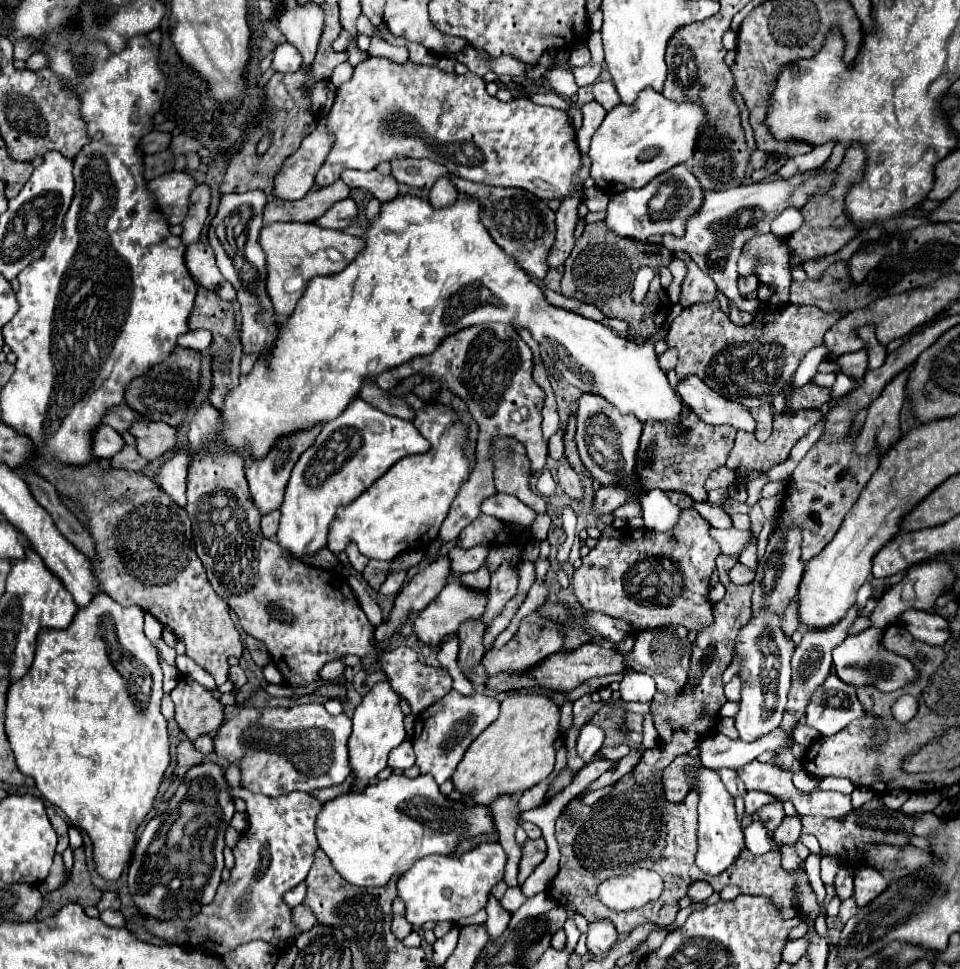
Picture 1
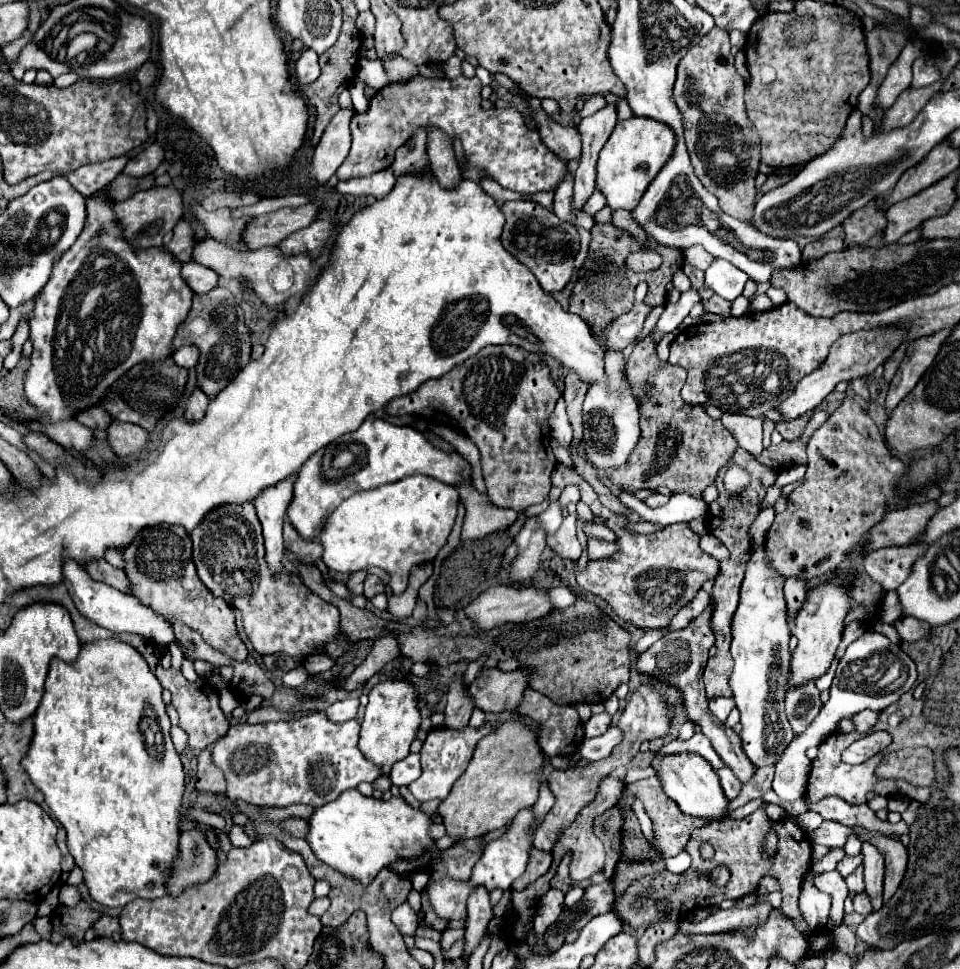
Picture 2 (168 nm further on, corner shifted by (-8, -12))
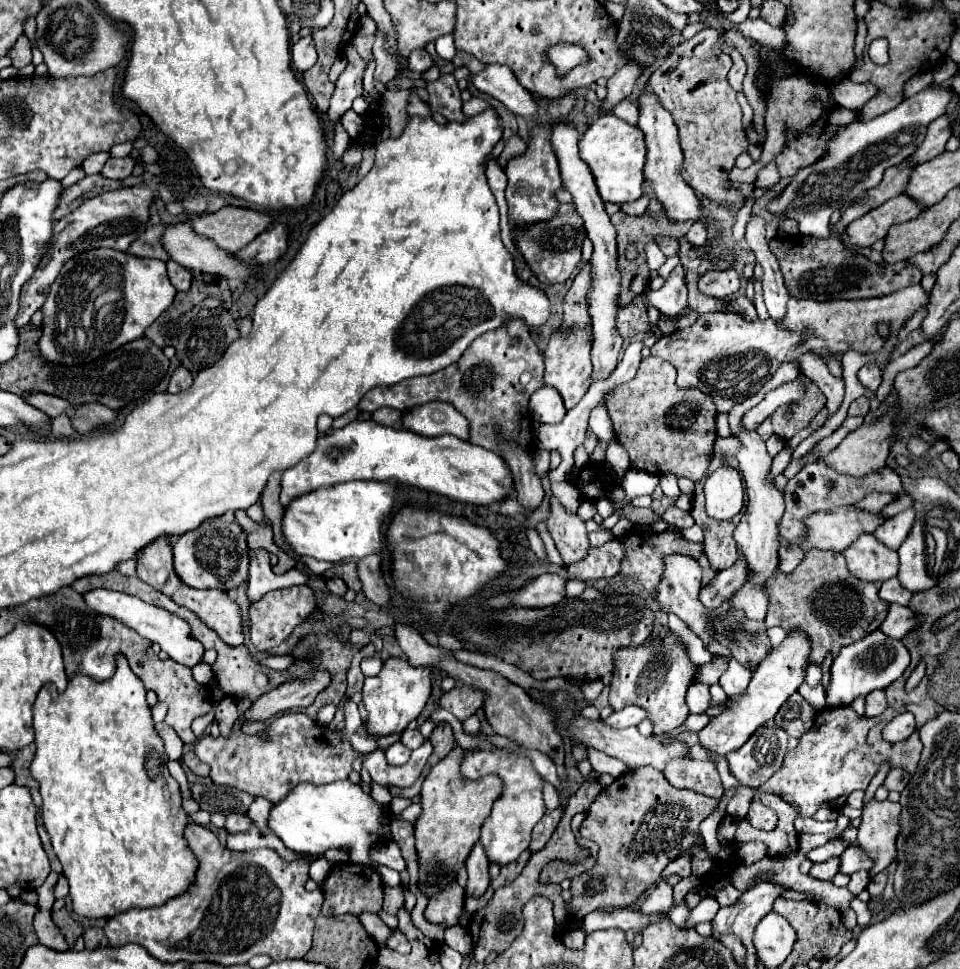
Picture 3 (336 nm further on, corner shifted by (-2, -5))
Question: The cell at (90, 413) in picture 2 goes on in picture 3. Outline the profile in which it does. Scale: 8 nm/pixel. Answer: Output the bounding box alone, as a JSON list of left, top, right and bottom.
[24,395,74,415]

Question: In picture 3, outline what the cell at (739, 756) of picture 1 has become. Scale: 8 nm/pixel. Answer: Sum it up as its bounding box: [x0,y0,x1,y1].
[826,629,910,707]

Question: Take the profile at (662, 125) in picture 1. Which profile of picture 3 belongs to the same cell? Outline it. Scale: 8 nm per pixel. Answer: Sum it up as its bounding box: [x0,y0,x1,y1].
[580,113,646,205]

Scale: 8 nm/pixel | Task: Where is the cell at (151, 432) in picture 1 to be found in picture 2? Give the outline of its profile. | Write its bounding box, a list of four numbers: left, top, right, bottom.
[106,420,148,458]

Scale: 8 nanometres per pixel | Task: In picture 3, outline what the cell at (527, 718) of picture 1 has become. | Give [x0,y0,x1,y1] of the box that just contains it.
[414,745,504,897]

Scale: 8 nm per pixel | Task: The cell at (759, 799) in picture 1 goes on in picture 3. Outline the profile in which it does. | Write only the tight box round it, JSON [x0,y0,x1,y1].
[661,852,692,880]

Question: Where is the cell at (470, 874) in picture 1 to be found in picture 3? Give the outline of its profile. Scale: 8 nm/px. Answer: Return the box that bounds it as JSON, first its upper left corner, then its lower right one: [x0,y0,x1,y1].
[462,747,546,867]

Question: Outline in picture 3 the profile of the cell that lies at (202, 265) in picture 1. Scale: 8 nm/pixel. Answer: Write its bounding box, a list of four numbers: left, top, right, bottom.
[168,261,192,291]

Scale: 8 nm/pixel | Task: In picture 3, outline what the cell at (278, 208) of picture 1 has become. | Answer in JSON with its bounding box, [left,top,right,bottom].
[190,205,272,253]

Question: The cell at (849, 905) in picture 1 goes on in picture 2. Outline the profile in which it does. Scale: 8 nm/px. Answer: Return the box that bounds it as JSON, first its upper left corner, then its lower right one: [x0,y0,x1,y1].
[854,892,872,916]

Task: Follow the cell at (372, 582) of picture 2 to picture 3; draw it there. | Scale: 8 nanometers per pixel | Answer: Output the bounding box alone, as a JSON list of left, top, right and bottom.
[324,561,362,591]

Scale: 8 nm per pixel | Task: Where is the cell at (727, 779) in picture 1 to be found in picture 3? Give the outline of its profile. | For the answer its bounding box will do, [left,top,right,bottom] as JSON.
[666,761,724,799]

